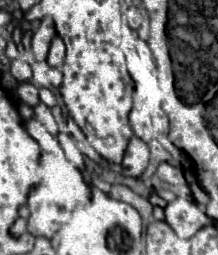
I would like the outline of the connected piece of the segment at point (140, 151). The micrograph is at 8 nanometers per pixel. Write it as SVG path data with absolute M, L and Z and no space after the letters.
M132 136L126 154L124 154L124 162L122 162L122 170L126 176L134 176L138 178L148 166L148 146L144 140Z

